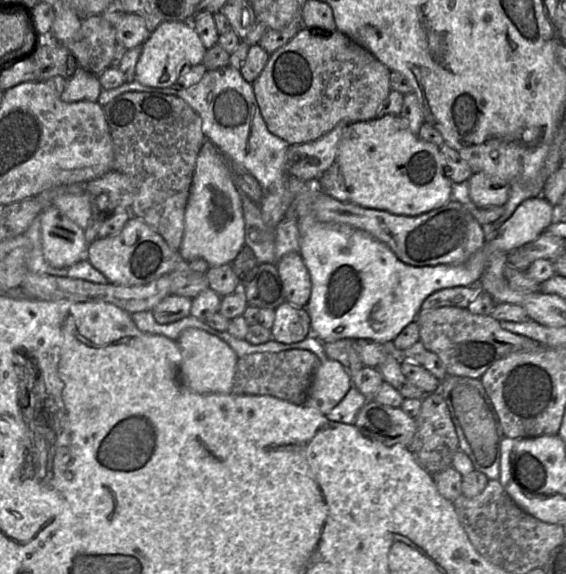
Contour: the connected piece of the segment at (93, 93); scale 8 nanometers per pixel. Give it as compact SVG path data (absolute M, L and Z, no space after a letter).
M78 67L73 76L66 79L60 98L65 103L83 100L97 102L101 90L98 75Z

